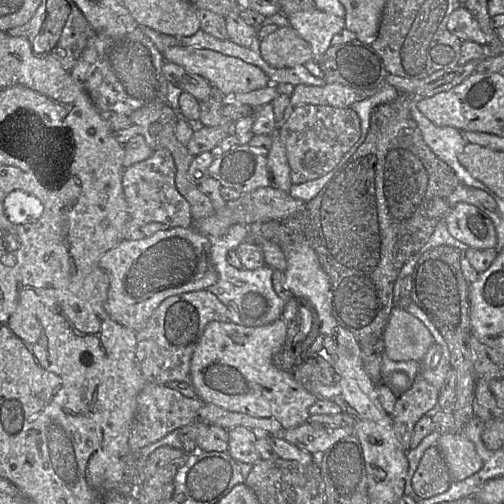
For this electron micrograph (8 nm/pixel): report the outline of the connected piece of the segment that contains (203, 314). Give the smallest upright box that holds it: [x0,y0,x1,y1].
[136,290,229,385]

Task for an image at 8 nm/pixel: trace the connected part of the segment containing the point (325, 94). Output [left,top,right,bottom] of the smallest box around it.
[289,83,376,108]

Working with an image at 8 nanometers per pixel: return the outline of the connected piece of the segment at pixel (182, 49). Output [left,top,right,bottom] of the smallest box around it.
[162,45,271,98]

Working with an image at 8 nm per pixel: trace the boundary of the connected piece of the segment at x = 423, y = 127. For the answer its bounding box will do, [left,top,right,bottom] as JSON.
[410,100,501,199]

